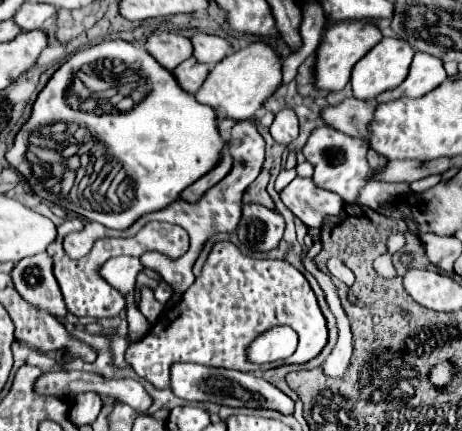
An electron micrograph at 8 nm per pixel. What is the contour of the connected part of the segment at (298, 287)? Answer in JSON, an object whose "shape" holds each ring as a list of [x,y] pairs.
{"shape":[[[219,242],[209,254],[203,274],[183,294],[179,304],[169,306],[149,332],[129,346],[125,358],[141,378],[157,388],[169,388],[169,366],[175,362],[194,362],[241,372],[267,370],[281,366],[281,362],[247,362],[247,348],[273,326],[291,326],[299,336],[297,352],[283,360],[283,364],[309,362],[327,342],[325,318],[309,282],[297,268],[283,260],[255,260],[241,254],[231,242]]]}

